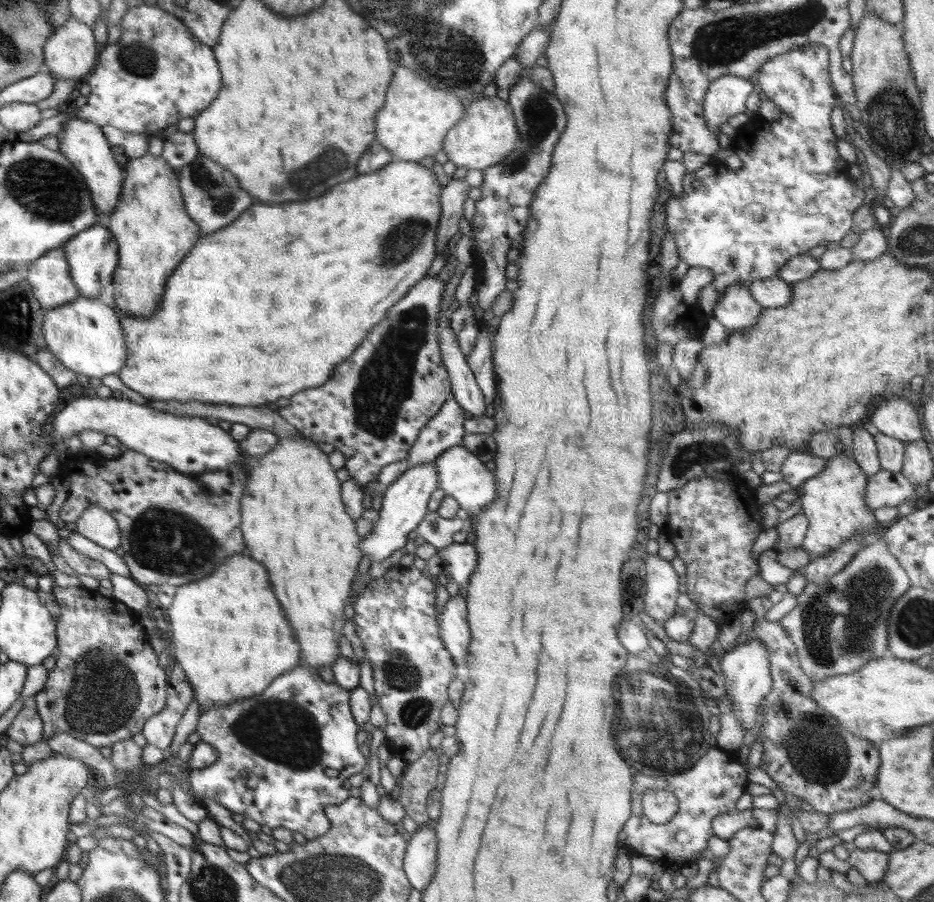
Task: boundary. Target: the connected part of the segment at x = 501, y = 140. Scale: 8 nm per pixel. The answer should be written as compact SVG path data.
M481 96L480 100L472 102L465 109L462 119L446 133L442 151L448 157L448 161L457 168L466 167L482 171L503 162L506 156L514 152L519 136L516 118L513 112L506 108L506 100L500 100L498 96Z

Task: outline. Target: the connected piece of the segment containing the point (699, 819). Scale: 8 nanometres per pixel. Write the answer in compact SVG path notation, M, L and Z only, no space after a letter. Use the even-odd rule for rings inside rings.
M717 746L707 747L706 753L688 770L670 774L669 776L648 776L640 773L633 775L633 788L631 789L631 811L630 818L622 826L619 832L619 840L625 843L625 847L637 855L654 856L660 862L668 864L670 862L687 864L700 860L700 853L708 849L708 840L714 835L712 830L712 819L722 813L732 813L736 809L736 801L746 793L749 780L742 763L736 758L735 754L727 750L722 750ZM666 789L678 798L678 812L664 824L654 824L650 822L643 813L643 808L638 807L642 804L642 797L646 790Z

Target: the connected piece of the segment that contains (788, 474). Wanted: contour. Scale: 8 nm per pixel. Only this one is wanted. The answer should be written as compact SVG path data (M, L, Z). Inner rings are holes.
M793 451L782 463L781 473L784 482L790 484L791 489L802 486L804 481L820 474L828 463L828 459L806 454L806 452Z

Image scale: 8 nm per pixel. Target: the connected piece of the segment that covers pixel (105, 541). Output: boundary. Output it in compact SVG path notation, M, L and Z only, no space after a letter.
M88 504L72 528L78 534L108 550L115 551L121 544L116 519L98 504Z

